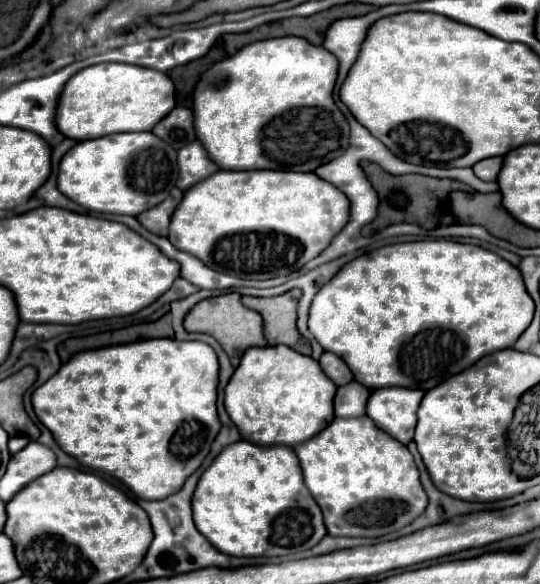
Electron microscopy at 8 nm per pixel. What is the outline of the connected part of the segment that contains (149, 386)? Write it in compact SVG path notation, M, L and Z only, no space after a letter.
M154 338L154 340L140 340L134 344L108 346L108 348L86 350L86 352L74 354L66 364L62 364L62 368L46 384L42 384L40 388L34 390L32 404L34 404L34 412L36 412L38 420L54 434L56 444L64 452L74 456L82 466L88 466L92 470L118 478L142 500L164 500L166 496L178 492L178 488L182 488L186 478L200 468L200 464L204 462L204 458L210 452L212 442L216 440L216 436L222 428L222 422L220 422L218 410L216 410L216 400L218 400L216 388L218 388L218 356L212 346L208 346L204 342L178 342L178 340L170 340L170 338Z

